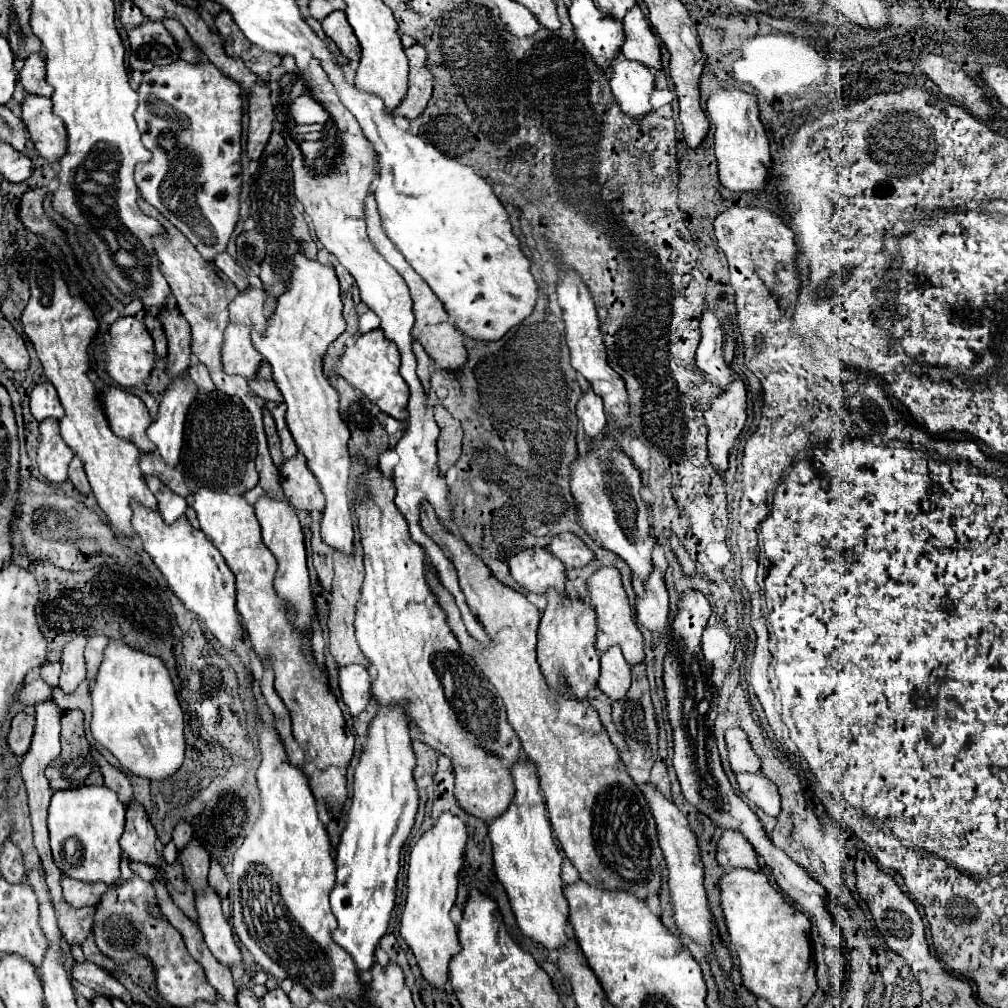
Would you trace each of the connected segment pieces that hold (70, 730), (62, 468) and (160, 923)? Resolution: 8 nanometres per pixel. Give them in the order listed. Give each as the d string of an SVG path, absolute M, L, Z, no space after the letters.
M66 710L62 714L62 752L56 760L52 760L46 768L46 778L50 782L50 786L54 790L64 790L64 788L76 788L76 786L82 786L88 778L94 776L92 782L88 784L104 784L104 778L102 778L102 772L100 772L100 766L98 762L94 760L92 752L90 752L90 744L84 736L84 714L80 710Z
M42 420L40 422L40 446L36 454L36 464L40 474L52 482L62 484L68 480L68 464L74 452L66 446L60 436L60 428L56 420Z
M132 876L130 880L120 880L108 886L96 904L92 924L98 950L118 966L128 964L132 958L150 960L156 976L156 990L170 1006L192 1006L196 1000L214 1002L216 990L206 982L200 964L188 954L182 934L166 920L166 916L152 916L146 906L158 906L158 898L154 886L144 882L140 876Z

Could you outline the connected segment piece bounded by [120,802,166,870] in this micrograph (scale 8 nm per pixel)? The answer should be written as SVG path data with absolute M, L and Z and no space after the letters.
M132 802L126 808L126 828L120 838L122 852L132 862L142 862L158 870L166 868L162 852L158 850L158 836L148 820L148 814L140 802Z

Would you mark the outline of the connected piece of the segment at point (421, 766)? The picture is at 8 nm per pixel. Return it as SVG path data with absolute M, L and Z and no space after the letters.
M412 742L412 750L416 754L416 768L414 768L414 778L420 778L424 774L432 776L436 772L436 750L432 750L428 744L422 742Z

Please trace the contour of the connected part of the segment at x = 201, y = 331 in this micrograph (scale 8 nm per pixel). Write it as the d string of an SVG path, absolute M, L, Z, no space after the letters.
M141 197L139 198L140 208L146 212L148 216L156 218L164 228L166 234L162 240L154 240L156 244L156 254L160 258L160 266L162 272L170 284L170 290L176 298L176 306L180 310L180 314L186 318L186 322L192 328L192 354L206 364L212 382L216 384L218 390L226 392L228 396L238 396L244 406L252 412L254 418L254 426L256 426L256 436L258 436L258 456L256 456L256 470L260 474L260 486L264 488L268 498L278 498L280 496L280 484L276 480L278 476L278 468L274 466L270 452L268 452L268 444L266 444L266 434L262 428L262 412L260 412L260 400L250 392L248 382L242 376L228 376L222 368L222 360L220 360L220 348L222 348L222 336L224 330L228 328L228 304L230 300L238 294L238 288L232 284L232 280L228 280L228 276L224 276L224 272L220 272L216 268L216 264L204 260L200 256L200 252L190 244L190 240L172 224L168 224L168 220L164 216L160 216L160 212L156 212L156 208L152 208L150 204L146 204Z

